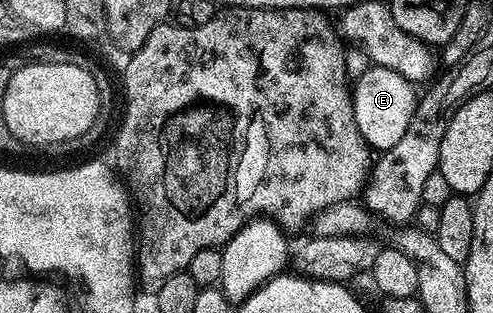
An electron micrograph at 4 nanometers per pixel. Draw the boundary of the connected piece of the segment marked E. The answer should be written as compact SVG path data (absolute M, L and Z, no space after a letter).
M370 65L354 81L351 92L354 121L369 148L383 153L398 145L402 133L406 133L406 125L410 125L410 117L418 102L418 91L413 83L394 69Z

